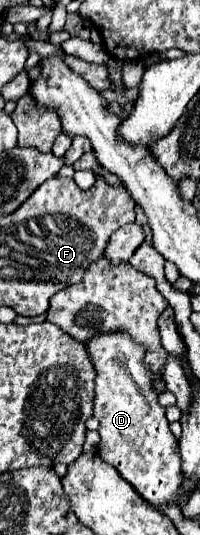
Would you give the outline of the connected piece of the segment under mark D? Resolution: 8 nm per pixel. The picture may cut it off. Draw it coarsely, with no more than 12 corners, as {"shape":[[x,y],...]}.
{"shape":[[127,334],[89,344],[99,456],[175,504],[177,438]]}

